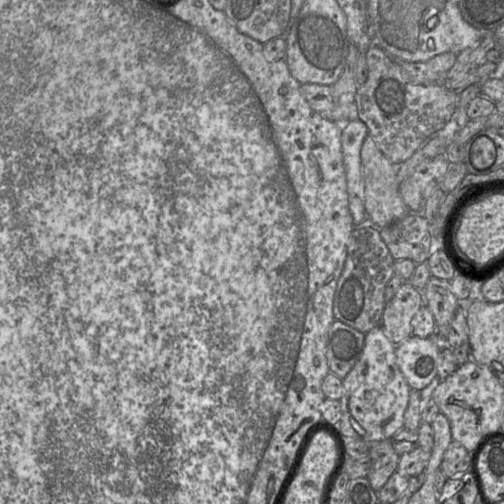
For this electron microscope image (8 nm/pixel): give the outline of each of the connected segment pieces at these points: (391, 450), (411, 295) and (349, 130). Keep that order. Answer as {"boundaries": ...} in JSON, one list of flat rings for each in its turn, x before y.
{"boundaries":[[[402,429,390,439,371,443,371,467,367,475,370,486,379,491,397,471,400,456,418,447,416,430]],[[403,282,387,303,379,327,394,344,412,336,411,321,424,305,422,291,409,282]],[[354,119,342,125,341,144,346,171,349,209,355,225,366,219,372,222,371,227,385,228,411,213,399,193,400,182,397,176,397,164,392,163,377,147,364,122]]]}

